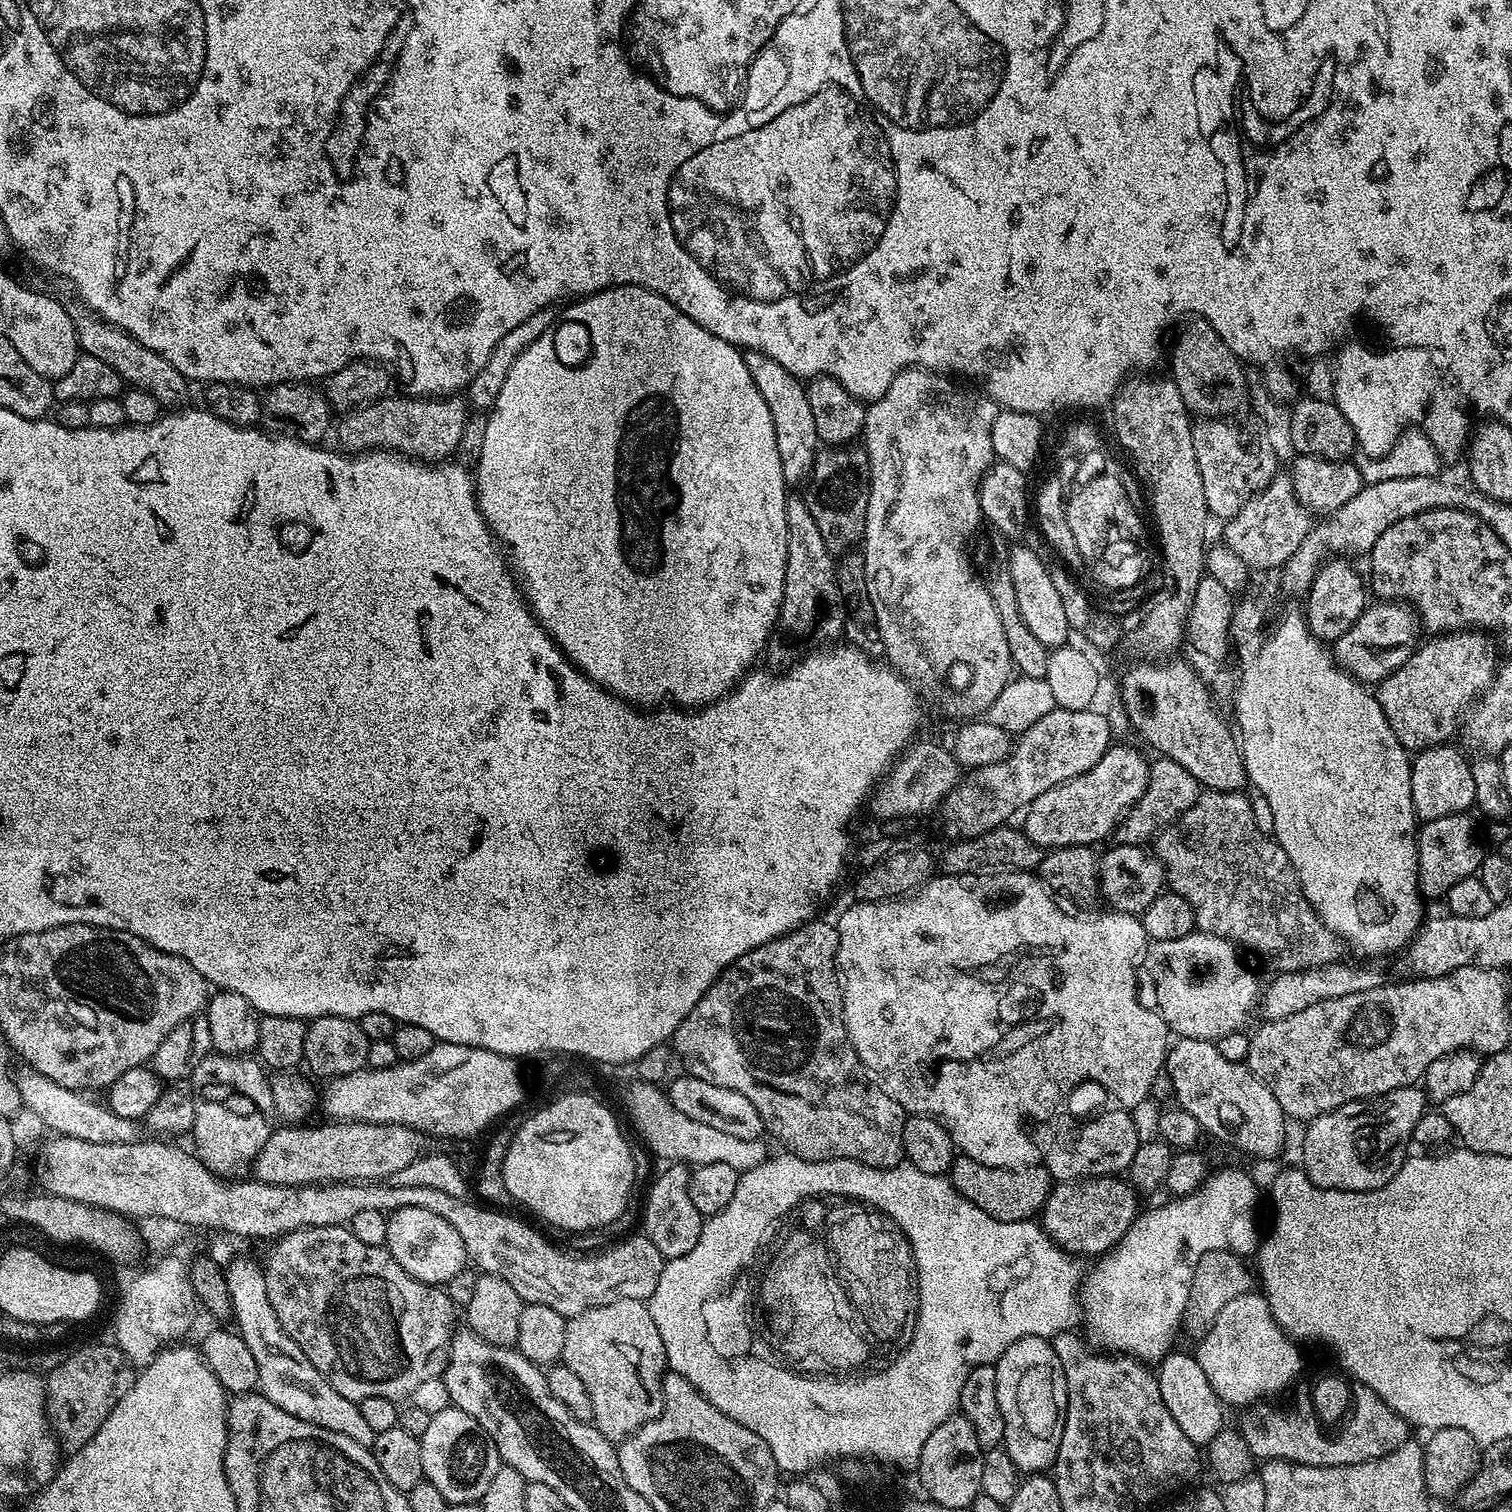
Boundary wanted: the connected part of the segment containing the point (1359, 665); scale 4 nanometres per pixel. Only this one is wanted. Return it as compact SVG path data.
M1375 602L1365 607L1364 613L1334 642L1334 660L1353 680L1365 686L1379 685L1391 672L1401 668L1418 647L1416 628L1418 617L1403 602Z

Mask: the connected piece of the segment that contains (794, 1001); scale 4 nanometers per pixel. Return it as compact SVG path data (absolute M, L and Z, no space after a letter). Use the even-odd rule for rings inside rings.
M813 918L798 928L792 929L784 936L774 938L762 946L750 949L742 958L738 958L721 972L702 994L702 998L686 1014L686 1018L678 1026L676 1035L670 1043L680 1055L680 1063L686 1069L687 1075L697 1076L711 1084L717 1084L723 1088L732 1088L738 1094L750 1098L754 1102L754 1110L762 1118L765 1129L773 1132L797 1160L857 1160L859 1164L865 1164L871 1168L895 1168L904 1160L904 1147L902 1146L902 1126L906 1119L906 1113L902 1105L894 1102L886 1090L882 1090L880 1081L875 1079L868 1067L858 1058L854 1046L848 1037L846 1022L844 1021L844 990L842 977L838 971L836 951L840 945L840 934L835 927L832 928L821 918Z

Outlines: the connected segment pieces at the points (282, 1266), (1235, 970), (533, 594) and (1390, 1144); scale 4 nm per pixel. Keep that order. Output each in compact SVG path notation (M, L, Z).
M333 1226L330 1228L300 1228L296 1232L287 1233L279 1237L276 1249L272 1252L268 1264L263 1265L264 1277L266 1278L266 1294L270 1294L270 1306L274 1306L274 1314L278 1314L280 1329L306 1354L306 1358L320 1371L342 1394L342 1398L359 1401L362 1398L390 1398L397 1402L404 1402L411 1397L422 1382L426 1382L435 1376L443 1377L444 1368L448 1365L448 1354L452 1351L452 1340L457 1331L456 1312L457 1305L452 1303L447 1291L443 1287L434 1284L423 1284L421 1280L414 1277L399 1264L384 1246L366 1246L366 1242L358 1242L354 1234L347 1227Z
M1199 930L1186 934L1186 938L1149 943L1146 968L1148 964L1148 976L1156 991L1155 1007L1177 1037L1215 1042L1245 1027L1248 1011L1258 1004L1258 984L1256 988L1256 976L1240 961L1239 954L1231 940Z
M613 286L613 287L610 287L610 288L605 288L605 289L604 289L604 291L603 291L603 292L593 292L593 293L591 293L591 294L588 294L588 295L585 295L585 296L584 296L584 297L583 297L583 298L580 298L580 299L577 299L577 300L580 300L580 301L578 301L578 302L577 302L577 304L572 304L572 305L570 305L570 306L569 306L569 308L568 308L568 309L566 309L566 310L565 310L565 312L564 312L564 313L562 313L562 314L561 314L561 316L560 316L560 313L559 313L559 315L557 315L557 316L556 316L556 317L555 317L555 319L553 319L553 322L552 322L552 325L551 325L551 326L549 326L549 328L547 328L547 330L545 330L545 331L544 331L544 333L543 333L543 334L542 334L542 338L538 338L538 342L534 342L534 343L533 343L533 344L531 344L531 346L529 346L529 348L527 348L527 349L526 349L526 350L525 350L525 352L524 352L524 353L522 353L522 354L521 354L521 355L520 355L520 357L519 357L519 358L517 358L517 359L516 359L516 361L515 361L515 362L514 362L514 366L510 366L510 374L506 374L506 382L505 382L505 384L503 384L503 385L502 385L502 391L501 391L501 392L499 392L499 394L498 394L498 398L497 398L497 399L496 399L496 400L495 400L495 402L493 402L493 404L492 404L492 407L491 407L491 409L490 409L490 411L489 411L489 412L488 412L488 413L487 413L487 417L488 417L488 421L487 421L487 422L486 422L486 439L484 439L484 441L482 441L482 450L481 450L481 451L480 451L480 454L479 454L479 457L478 457L478 459L477 459L477 461L476 461L476 463L475 463L475 465L474 465L474 487L475 487L475 489L476 489L476 494L477 494L477 497L478 497L478 503L479 503L479 505L480 505L480 513L482 513L482 514L483 514L483 515L484 515L484 520L485 520L485 522L486 522L486 523L488 523L488 527L489 527L489 529L490 529L490 532L491 532L491 535L492 535L492 536L493 536L493 537L495 537L495 539L496 539L496 540L497 540L497 541L499 541L499 543L500 543L500 544L501 544L501 545L503 545L503 547L504 547L504 548L505 548L505 549L506 549L506 552L507 552L507 548L506 548L506 547L508 547L508 552L509 552L509 554L510 554L510 555L512 555L512 560L513 560L513 561L512 561L512 560L511 560L511 563L512 563L512 564L513 564L513 565L514 565L514 568L515 568L515 564L514 564L514 563L516 563L516 568L517 568L517 569L516 569L516 568L515 568L515 571L516 571L516 572L517 572L517 573L518 573L518 576L519 576L519 572L518 572L518 571L520 571L520 576L521 576L521 577L520 577L520 576L519 576L519 579L520 579L520 580L521 580L521 581L522 581L522 592L523 592L523 595L524 595L524 596L525 596L525 597L526 597L526 603L527 603L527 605L528 605L528 607L529 607L529 609L530 609L530 611L531 611L531 613L532 613L532 615L533 615L533 616L535 616L535 618L536 618L536 623L538 623L538 624L541 624L541 626L542 626L542 627L544 627L544 631L545 631L545 632L547 632L547 633L548 633L548 635L549 635L549 636L551 636L551 637L552 637L552 641L553 641L553 642L555 642L555 643L556 643L556 644L557 644L557 646L559 646L559 648L560 648L560 651L561 651L561 652L563 652L563 653L564 653L564 655L565 655L565 656L567 656L567 657L568 657L568 659L569 659L569 660L571 660L571 661L572 661L572 663L573 663L573 664L575 664L575 665L576 665L576 667L577 667L577 668L579 668L579 669L580 669L580 671L581 671L581 672L583 672L583 673L584 673L584 675L585 675L585 676L588 676L588 677L589 677L589 678L591 678L591 680L593 680L593 681L594 681L594 682L595 682L595 683L596 683L596 684L598 684L598 685L600 685L600 687L602 687L602 688L605 688L605 690L606 690L606 691L608 691L608 692L611 692L611 693L612 693L612 695L613 695L613 696L615 696L615 697L617 697L617 698L619 698L619 699L622 699L622 700L626 700L626 701L628 701L628 703L629 703L629 704L631 704L631 705L633 705L633 706L644 706L644 705L640 705L640 704L652 704L652 705L648 705L648 706L660 706L660 705L663 705L663 704L660 704L660 703L662 703L662 702L663 702L663 700L664 700L664 699L666 699L666 698L667 698L667 696L673 696L673 698L674 698L674 699L676 699L676 700L677 700L677 702L678 702L678 703L680 703L680 704L692 704L692 705L688 705L688 706L707 706L707 705L710 705L710 704L715 704L715 703L716 703L716 701L717 701L717 700L720 700L720 699L721 699L721 698L722 698L722 697L723 697L723 696L726 696L726 695L728 695L728 693L729 693L729 692L731 692L731 691L733 691L733 689L735 689L735 688L736 688L736 687L737 687L737 685L739 685L739 683L740 683L740 681L741 681L741 680L743 680L743 679L744 679L744 677L745 677L745 675L746 675L746 673L747 673L747 672L748 672L748 671L749 671L749 669L751 669L751 668L752 668L752 667L753 667L753 665L752 665L752 666L751 666L751 664L752 664L752 663L754 663L754 662L755 662L755 660L756 660L756 655L758 655L758 654L759 654L759 652L760 652L760 651L762 651L762 650L763 650L763 648L764 648L764 647L766 647L766 648L765 648L765 649L767 649L767 648L768 648L768 647L769 647L769 644L768 644L768 639L770 639L770 638L771 638L771 636L772 636L772 632L773 632L773 636L774 636L774 629L775 629L775 628L776 628L776 627L777 627L777 624L778 624L778 621L779 621L779 618L780 618L780 607L781 607L781 606L782 606L782 598L783 598L783 597L784 597L784 583L785 583L785 582L786 582L786 558L787 558L787 557L788 557L788 530L787 530L787 526L786 526L786 506L787 506L787 505L788 505L788 498L789 498L789 495L790 495L790 492L789 492L789 489L788 489L788 488L787 488L787 487L786 487L786 485L785 485L785 483L784 483L784 475L783 475L783 474L782 474L782 458L778 458L778 442L777 442L777 441L776 441L776 435L775 435L775 434L774 434L774 422L773 422L773 421L772 421L772 419L771 419L771 418L770 418L770 406L766 406L766 398L762 398L762 394L761 394L761 393L760 393L760 391L759 391L759 390L758 390L758 386L754 386L754 378L750 378L750 370L746 370L746 362L745 362L745 361L744 361L744 358L743 358L743 355L742 355L742 352L741 352L741 349L738 349L738 348L736 348L736 347L734 347L734 345L732 345L732 344L728 344L728 343L727 343L727 342L726 342L726 341L725 341L725 340L723 340L723 339L722 339L722 338L718 338L718 337L717 337L717 336L715 336L715 335L714 335L714 334L710 334L710 330L702 330L702 326L698 326L698 322L694 322L694 321L693 321L693 320L692 320L692 319L690 319L690 318L689 318L689 316L687 316L687 315L686 315L686 314L682 314L682 310L678 310L678 309L677 309L677 308L675 308L675 307L674 307L674 306L673 306L673 304L672 304L672 303L671 303L671 302L669 302L669 301L668 301L668 300L667 300L667 299L666 299L666 298L662 298L662 297L661 297L661 296L660 296L660 295L658 295L658 294L657 294L657 292L652 292L652 291L650 291L650 289L649 289L649 288L634 288L634 287L631 287L631 286Z
M1413 1086L1390 1090L1367 1100L1355 1100L1332 1112L1315 1116L1304 1132L1304 1173L1319 1188L1333 1188L1343 1192L1373 1192L1375 1188L1386 1186L1408 1159L1408 1143L1413 1140L1412 1132L1425 1111L1426 1093L1423 1087Z

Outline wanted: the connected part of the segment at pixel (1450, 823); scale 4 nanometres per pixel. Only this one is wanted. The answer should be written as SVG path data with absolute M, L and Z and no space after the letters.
M1459 812L1446 818L1423 821L1416 849L1420 867L1420 890L1425 897L1443 897L1450 886L1454 886L1454 882L1462 882L1462 878L1479 873L1486 849L1480 845L1480 840L1476 837L1476 824L1470 817L1468 812Z

